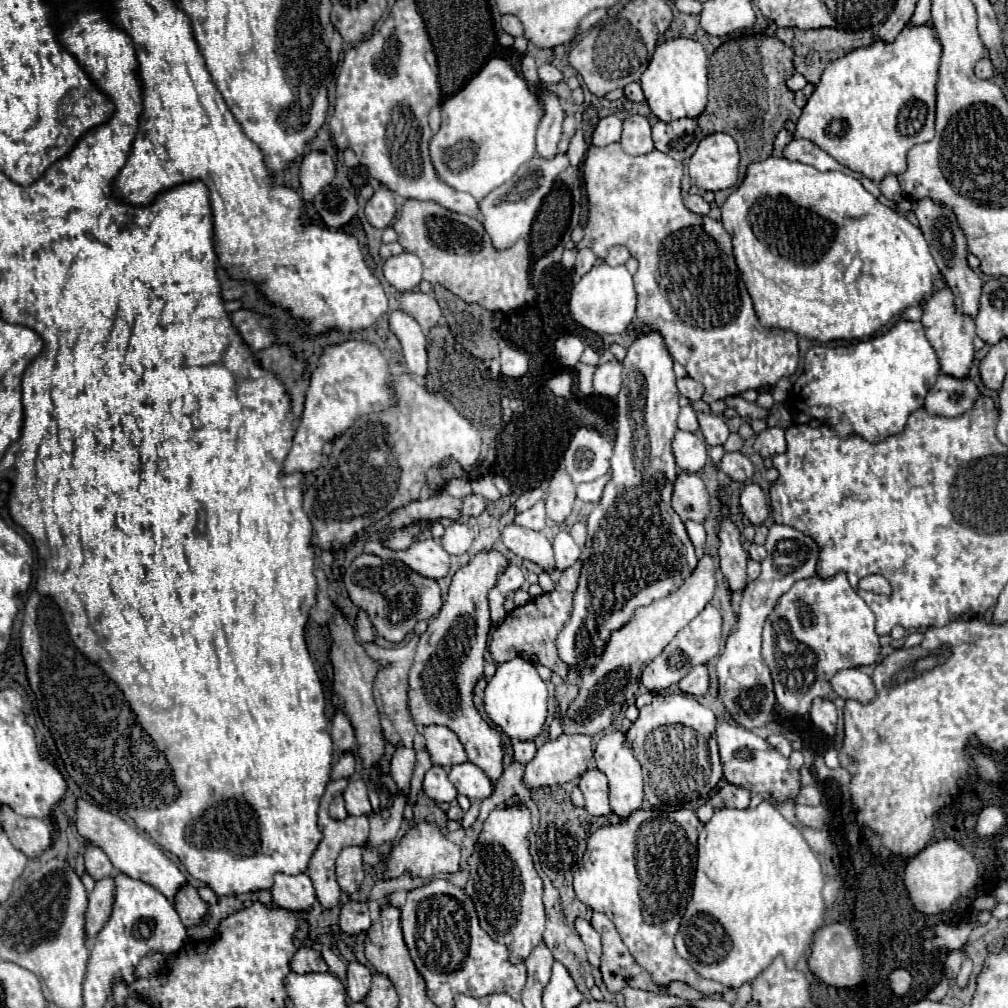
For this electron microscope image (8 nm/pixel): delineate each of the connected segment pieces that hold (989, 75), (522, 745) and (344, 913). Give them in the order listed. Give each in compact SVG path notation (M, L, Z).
M982 58L978 64L976 64L976 76L980 78L986 78L986 80L992 80L994 78L994 68L992 68L992 62Z
M512 742L512 748L514 748L514 762L520 764L528 764L536 752L534 742Z
M348 902L340 910L340 932L358 936L368 932L372 926L370 922L370 912L366 902Z

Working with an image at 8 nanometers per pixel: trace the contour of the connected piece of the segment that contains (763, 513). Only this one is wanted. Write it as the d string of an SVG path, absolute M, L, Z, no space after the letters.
M748 484L742 490L740 508L742 508L742 514L756 526L760 526L770 514L768 498L766 498L766 494L762 492L762 488L758 484Z

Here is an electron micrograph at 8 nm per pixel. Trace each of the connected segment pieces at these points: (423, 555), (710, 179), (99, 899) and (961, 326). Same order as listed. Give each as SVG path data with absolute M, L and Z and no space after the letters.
M434 538L416 540L406 550L392 550L380 540L366 540L364 552L380 556L384 560L400 560L424 578L440 580L450 570L450 554Z
M728 134L704 136L688 162L694 186L702 190L722 190L738 182L738 146Z
M104 878L96 882L96 888L88 894L88 908L86 908L86 938L92 940L100 928L108 922L112 912L114 900L114 880Z
M950 288L938 290L924 306L922 314L922 324L926 328L926 336L936 350L938 362L940 362L940 372L952 378L968 378L968 370L974 362L974 338L976 338L976 326L974 320L968 316L960 316L954 308L954 296Z

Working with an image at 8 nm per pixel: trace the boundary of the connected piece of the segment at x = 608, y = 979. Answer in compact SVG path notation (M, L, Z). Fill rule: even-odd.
M594 912L592 914L592 926L602 936L602 958L600 958L600 974L606 984L606 988L612 994L622 992L624 988L640 988L654 994L666 994L664 986L658 986L652 982L652 976L636 964L630 950L620 940L620 934L616 932L616 926L606 914Z

